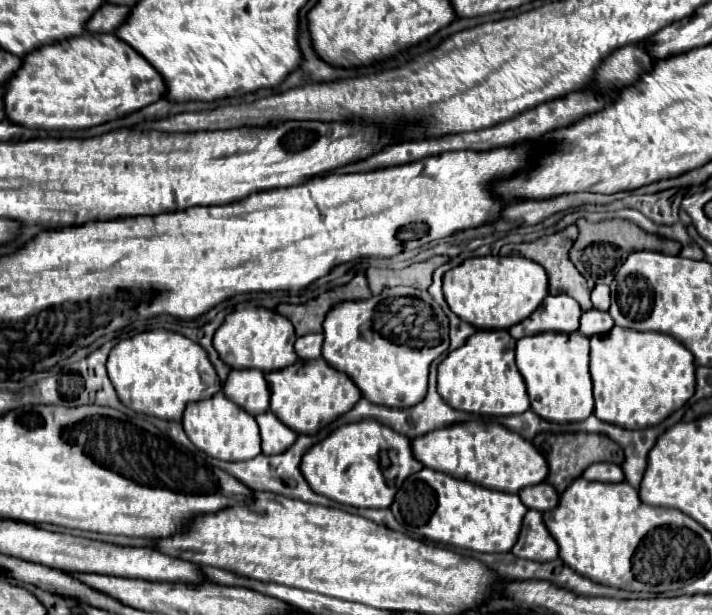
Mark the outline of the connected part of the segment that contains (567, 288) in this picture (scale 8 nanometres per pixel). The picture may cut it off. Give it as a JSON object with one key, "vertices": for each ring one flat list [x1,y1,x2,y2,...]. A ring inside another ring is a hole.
{"vertices":[[571,225,571,227,567,227,567,229,563,229,563,231,555,233,555,235,541,237,541,239,537,239,537,241,533,241,533,243,504,245,500,249,499,255,521,255,521,257,527,257,527,259,531,259,531,261,539,263,539,265,547,271,549,293,551,295,565,293,565,295,573,297,573,299,581,305,581,309,583,309,583,311,587,311,587,309,591,309,591,307,593,307,590,294,592,288,595,286,595,281,593,281,593,279,586,279,587,277,583,277,583,275,575,269,575,265,571,263,571,259,569,259,569,255,567,255,575,239,577,239,577,225]]}

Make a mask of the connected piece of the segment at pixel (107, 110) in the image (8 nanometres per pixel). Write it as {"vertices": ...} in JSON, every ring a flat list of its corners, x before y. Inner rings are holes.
{"vertices":[[79,35,73,39,65,39,61,43,41,47,23,57,23,65,19,71,3,85,3,109,5,119,13,125,27,129,89,129,113,119,119,119,131,111,143,109,149,103,161,99,165,91,165,83,161,75,137,55,127,43,109,35]]}

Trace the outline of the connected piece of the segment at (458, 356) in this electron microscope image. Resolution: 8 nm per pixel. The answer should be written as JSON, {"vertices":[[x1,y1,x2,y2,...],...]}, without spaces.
{"vertices":[[477,331,439,365,437,391,451,407,483,415,519,415,529,409,523,377,515,365,515,339,507,331]]}

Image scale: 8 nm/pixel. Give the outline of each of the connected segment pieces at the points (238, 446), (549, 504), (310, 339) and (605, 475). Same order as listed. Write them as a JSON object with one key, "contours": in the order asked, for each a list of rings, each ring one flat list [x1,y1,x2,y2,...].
{"contours":[[[221,391,211,399,189,403,189,407,183,413,183,429,199,451,221,461,245,461,261,453,259,427,255,417,231,403]],[[547,483,529,485,529,487,519,491,519,497,521,497,521,501,525,503,527,509,535,509,535,511,541,511,541,513,555,509,555,505,559,501,557,491]],[[321,333,303,335,295,341,295,353,299,355,299,359,319,359,321,357,321,343,323,343]],[[593,463,591,467,585,469,583,477,589,479,589,481,605,481,605,483,625,481,625,475,623,475,621,467,615,465,615,463]]]}

